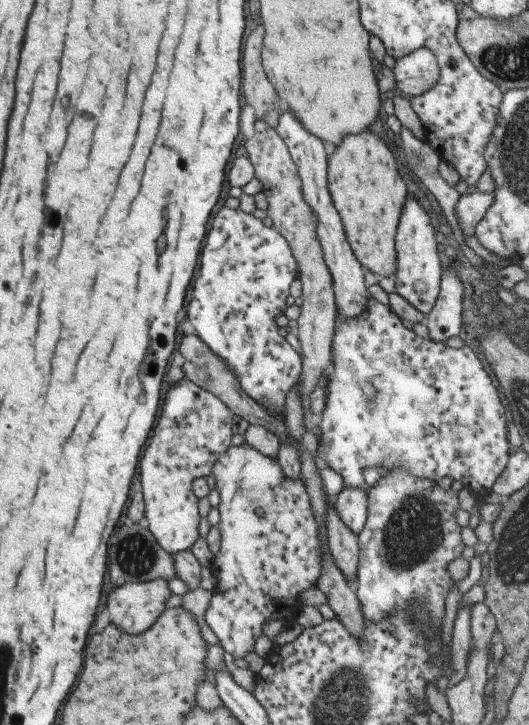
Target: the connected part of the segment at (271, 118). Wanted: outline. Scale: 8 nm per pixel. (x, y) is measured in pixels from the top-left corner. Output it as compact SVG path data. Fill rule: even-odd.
M260 24L244 42L242 90L244 90L246 104L250 104L255 110L256 120L264 120L271 127L275 127L284 108L282 108L280 96L276 94L276 89L264 74L264 68L260 62L262 36L264 36L264 26Z

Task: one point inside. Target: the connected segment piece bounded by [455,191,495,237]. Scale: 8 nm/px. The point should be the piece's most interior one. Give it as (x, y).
(470, 208)

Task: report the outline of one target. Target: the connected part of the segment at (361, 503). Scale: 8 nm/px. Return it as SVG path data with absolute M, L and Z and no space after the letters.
M344 487L334 498L334 504L343 521L359 534L367 521L367 490L358 487Z

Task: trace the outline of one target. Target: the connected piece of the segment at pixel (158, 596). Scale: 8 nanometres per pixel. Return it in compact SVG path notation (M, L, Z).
M164 579L117 587L109 594L106 606L111 623L131 635L146 632L166 610L171 594Z

